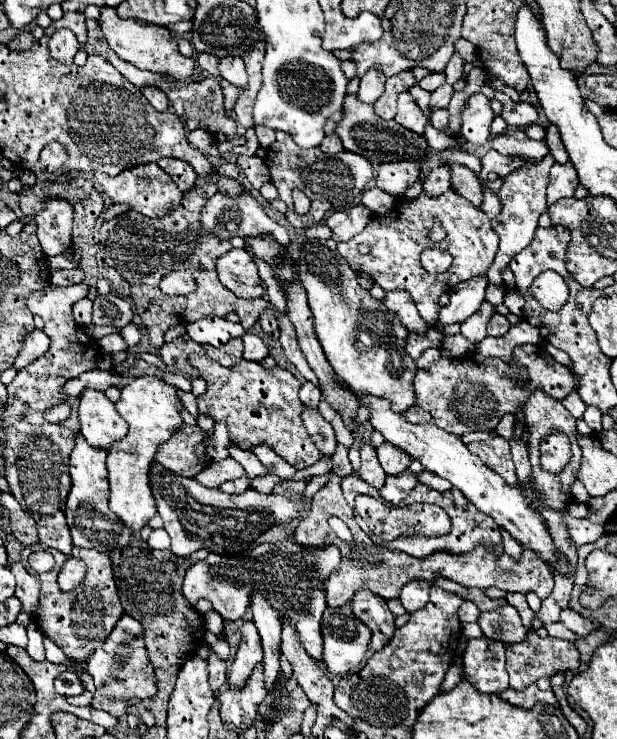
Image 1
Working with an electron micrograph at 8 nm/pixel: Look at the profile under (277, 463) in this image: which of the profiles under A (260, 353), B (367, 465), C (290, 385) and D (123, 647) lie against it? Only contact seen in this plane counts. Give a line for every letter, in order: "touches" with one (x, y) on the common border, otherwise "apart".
A: apart
B: apart
C: touches (275, 453)
D: apart

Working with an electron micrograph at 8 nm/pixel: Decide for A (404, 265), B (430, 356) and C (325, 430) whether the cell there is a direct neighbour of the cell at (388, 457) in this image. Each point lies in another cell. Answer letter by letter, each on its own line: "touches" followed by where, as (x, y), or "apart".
A: apart
B: apart
C: apart

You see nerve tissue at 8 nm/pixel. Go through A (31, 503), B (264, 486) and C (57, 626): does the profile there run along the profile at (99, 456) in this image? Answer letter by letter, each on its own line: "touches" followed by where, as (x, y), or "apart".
A: touches (69, 491)
B: apart
C: touches (91, 549)

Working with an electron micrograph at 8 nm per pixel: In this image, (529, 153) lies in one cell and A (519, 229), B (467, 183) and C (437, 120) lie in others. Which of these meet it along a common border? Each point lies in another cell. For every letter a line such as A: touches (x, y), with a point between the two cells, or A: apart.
A: touches (538, 159)
B: apart
C: apart

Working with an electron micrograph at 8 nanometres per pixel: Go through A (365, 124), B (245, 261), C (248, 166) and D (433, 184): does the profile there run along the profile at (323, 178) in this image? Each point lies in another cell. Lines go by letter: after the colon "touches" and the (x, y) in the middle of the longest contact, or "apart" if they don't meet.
A: touches (359, 155)
B: apart
C: touches (267, 168)
D: apart

